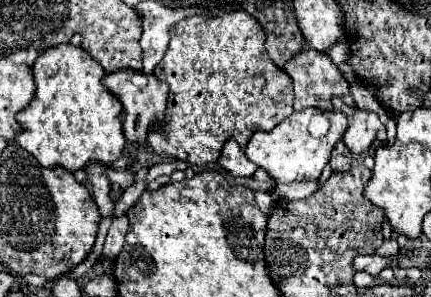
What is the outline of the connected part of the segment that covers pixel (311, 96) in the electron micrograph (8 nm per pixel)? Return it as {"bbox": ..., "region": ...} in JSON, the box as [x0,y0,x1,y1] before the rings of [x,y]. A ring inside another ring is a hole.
{"bbox":[285,49,353,111],"region":[[[305,49],[295,53],[295,57],[291,57],[291,61],[287,61],[285,65],[287,75],[293,81],[293,89],[295,89],[295,111],[307,109],[307,107],[317,107],[317,109],[333,109],[331,97],[337,95],[341,97],[347,105],[353,103],[353,97],[349,93],[349,83],[347,79],[339,73],[337,65],[331,61],[331,57],[327,53],[315,53],[313,49]]]}

